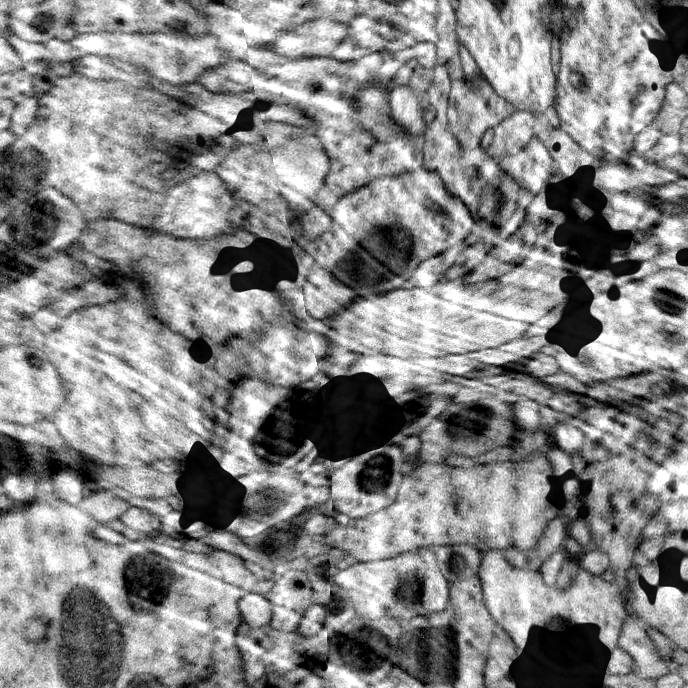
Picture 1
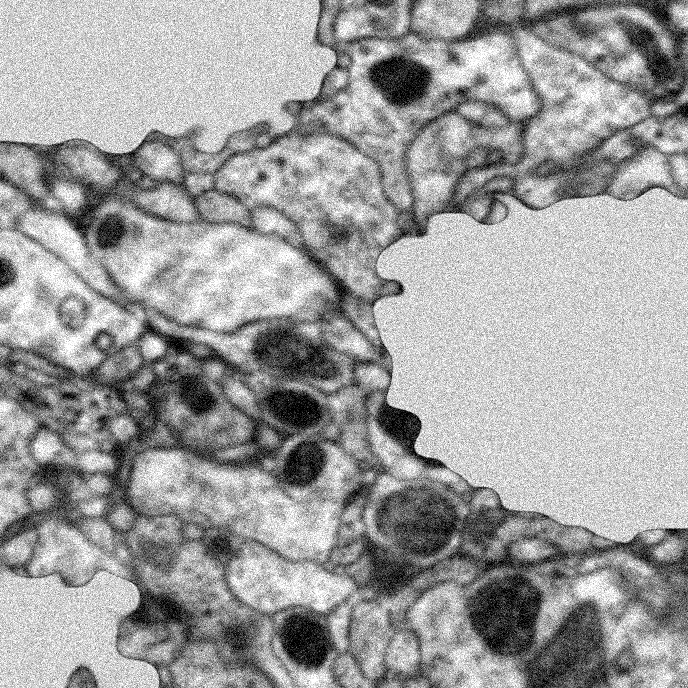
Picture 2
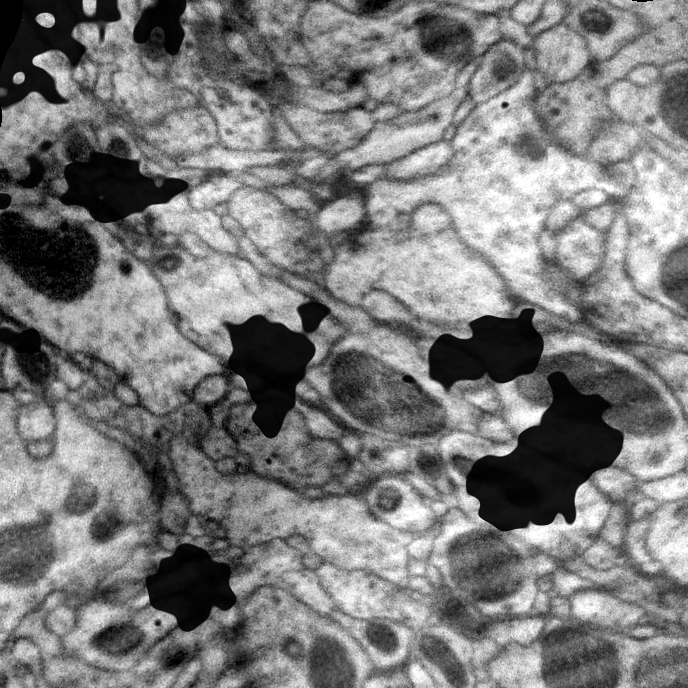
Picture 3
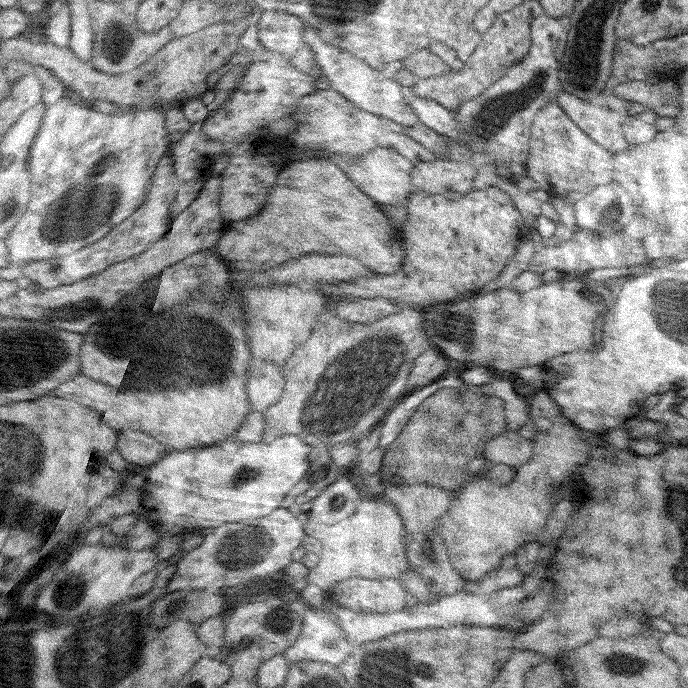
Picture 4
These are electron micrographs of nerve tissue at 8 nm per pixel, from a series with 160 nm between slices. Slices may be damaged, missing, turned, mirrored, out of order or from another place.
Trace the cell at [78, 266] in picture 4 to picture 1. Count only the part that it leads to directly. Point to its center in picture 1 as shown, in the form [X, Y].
[194, 210]

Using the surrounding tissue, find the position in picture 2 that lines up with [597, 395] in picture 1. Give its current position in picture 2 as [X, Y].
[94, 376]

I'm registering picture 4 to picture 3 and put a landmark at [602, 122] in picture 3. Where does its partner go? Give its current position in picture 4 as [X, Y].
[198, 48]

